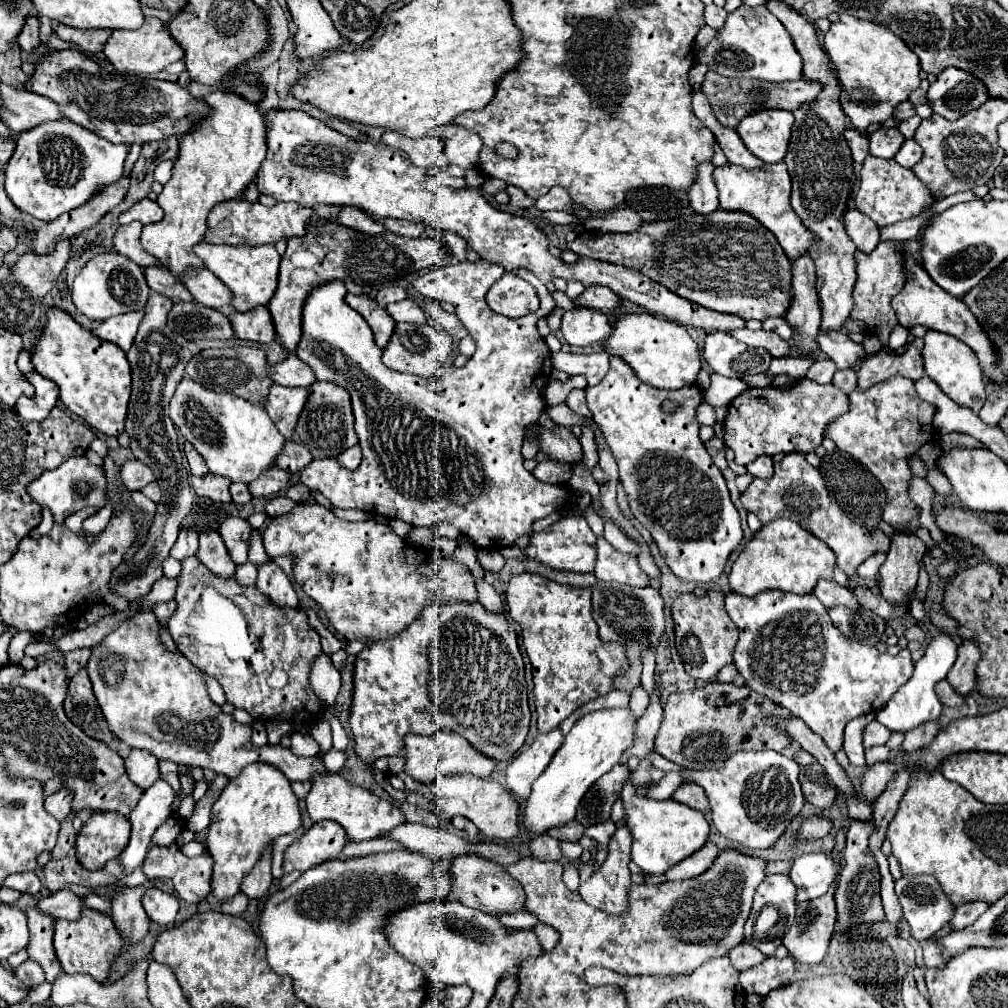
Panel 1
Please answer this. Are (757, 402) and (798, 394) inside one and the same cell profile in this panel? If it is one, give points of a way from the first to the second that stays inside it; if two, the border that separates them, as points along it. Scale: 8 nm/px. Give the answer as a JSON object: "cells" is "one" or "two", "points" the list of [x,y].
{"cells":"one","points":[[772,417],[786,405]]}

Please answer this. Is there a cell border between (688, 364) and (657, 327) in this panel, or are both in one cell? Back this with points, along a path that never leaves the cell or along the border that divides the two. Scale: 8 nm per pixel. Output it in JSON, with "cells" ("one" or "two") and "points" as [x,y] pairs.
{"cells":"one","points":[[671,348]]}

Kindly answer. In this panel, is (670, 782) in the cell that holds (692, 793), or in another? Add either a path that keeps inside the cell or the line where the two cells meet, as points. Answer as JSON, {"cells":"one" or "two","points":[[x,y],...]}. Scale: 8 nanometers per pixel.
{"cells":"two","points":[[671,799],[672,794],[683,783],[687,781]]}

